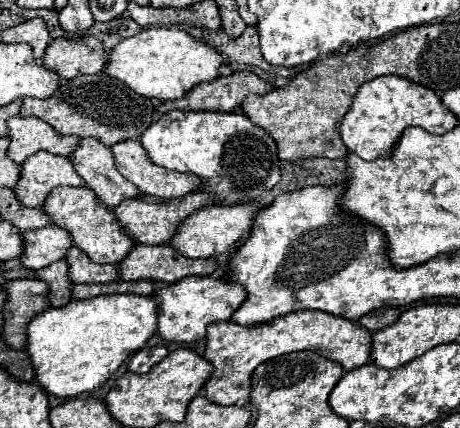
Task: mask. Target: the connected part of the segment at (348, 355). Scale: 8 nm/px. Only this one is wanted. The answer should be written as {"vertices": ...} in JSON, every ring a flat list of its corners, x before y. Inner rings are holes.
{"vertices":[[293,311,265,325,235,325,231,321,215,321,207,327,205,359,213,365,213,373,203,385,203,393,217,405,237,405,249,397,253,369,273,357,293,351,317,351,325,359,337,361,345,371,367,363,371,351,371,333,359,323,333,317,323,311]]}

